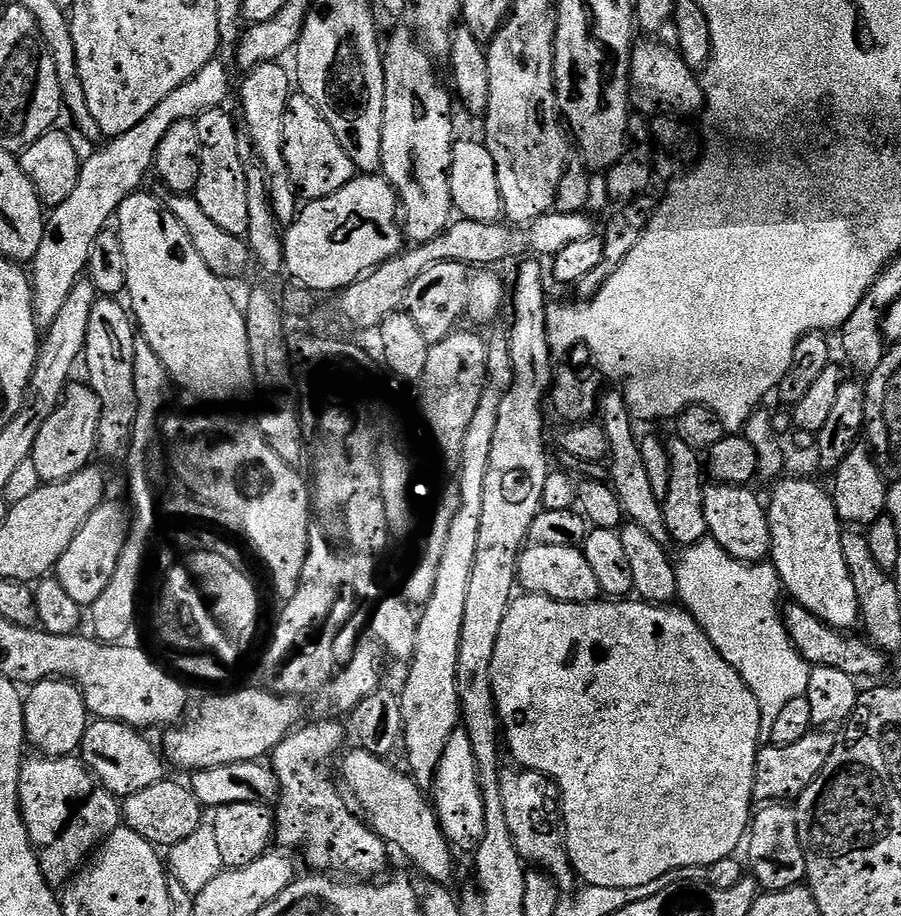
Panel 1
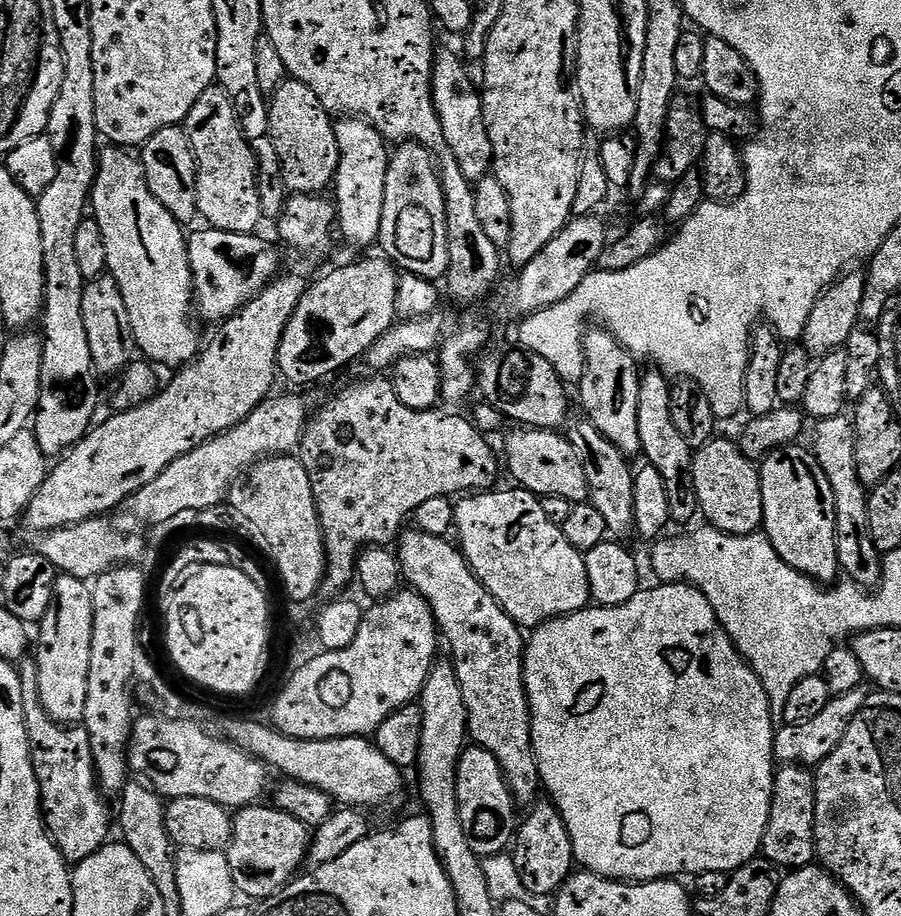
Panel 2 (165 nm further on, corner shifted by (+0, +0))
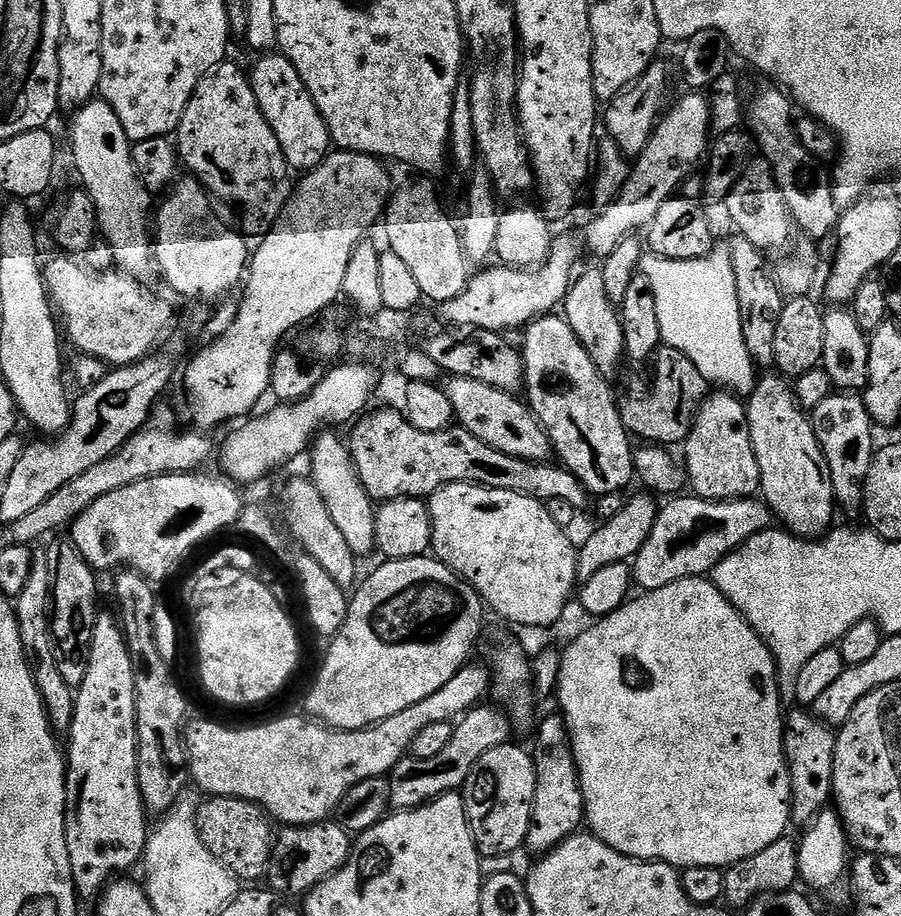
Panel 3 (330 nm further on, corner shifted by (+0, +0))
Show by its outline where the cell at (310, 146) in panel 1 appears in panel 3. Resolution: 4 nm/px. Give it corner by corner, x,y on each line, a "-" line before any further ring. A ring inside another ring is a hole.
264,54
250,68
250,79
254,98
266,118
270,122
270,130
274,130
274,138
278,138
278,146
282,146
282,154
286,158
289,169
307,174
318,167
330,154
333,147
332,135
328,133
326,122
314,106
314,98
310,98
310,90
306,90
306,82
294,70
294,66
283,54

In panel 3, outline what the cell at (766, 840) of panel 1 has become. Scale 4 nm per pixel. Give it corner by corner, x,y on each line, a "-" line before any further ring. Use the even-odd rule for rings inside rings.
796,711
800,712
789,715
784,725
784,757
788,763
792,791
791,823
807,826
825,811
827,804
824,803
832,800
836,732
823,720
813,716
811,711

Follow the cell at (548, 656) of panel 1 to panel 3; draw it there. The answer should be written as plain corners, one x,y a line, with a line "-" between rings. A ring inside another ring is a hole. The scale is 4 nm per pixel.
711,579
679,580
638,596
614,610
614,614
601,616
592,622
568,649
563,649
560,658
560,677
554,696
560,699
558,712
568,727
584,795
586,824
592,827
589,828
591,835
632,860
671,864
677,870
690,866
714,866
727,870
758,854
758,850
766,850
766,846
785,839
787,832
784,831
790,828
792,791
788,763
784,757
786,716
780,701
775,658
746,617
719,592

